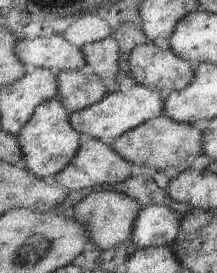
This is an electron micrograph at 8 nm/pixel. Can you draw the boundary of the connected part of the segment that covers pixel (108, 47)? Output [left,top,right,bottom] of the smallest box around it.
[82,36,120,81]

